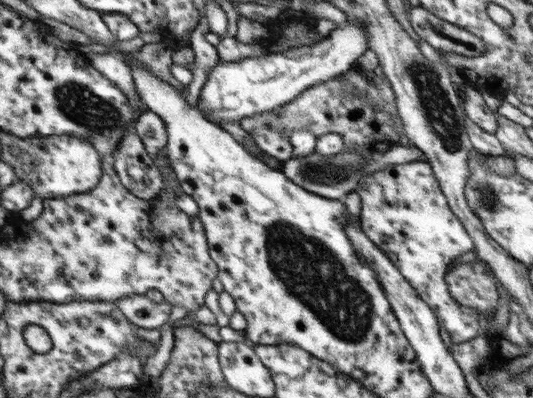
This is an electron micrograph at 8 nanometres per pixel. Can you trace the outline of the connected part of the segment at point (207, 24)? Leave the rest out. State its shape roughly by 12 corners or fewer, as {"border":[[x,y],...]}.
{"border":[[203,16],[191,36],[196,52],[187,100],[197,106],[210,74],[221,64],[218,46],[205,34],[211,20]]}

